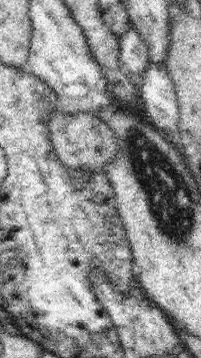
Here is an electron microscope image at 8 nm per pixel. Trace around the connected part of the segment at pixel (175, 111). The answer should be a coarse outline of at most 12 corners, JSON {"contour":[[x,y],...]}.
{"contour":[[149,61],[138,87],[143,117],[180,143],[179,105],[166,68]]}

